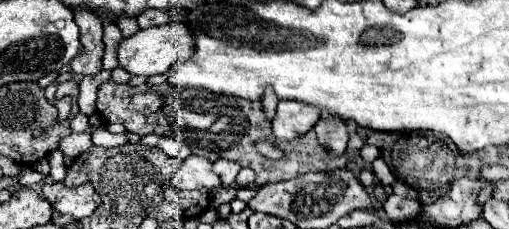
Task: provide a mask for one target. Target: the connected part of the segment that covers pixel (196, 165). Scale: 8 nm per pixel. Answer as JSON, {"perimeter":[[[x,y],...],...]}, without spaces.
{"perimeter":[[[188,156],[180,168],[172,176],[172,186],[180,190],[196,190],[196,188],[220,188],[220,178],[212,172],[212,162],[202,156]]]}

